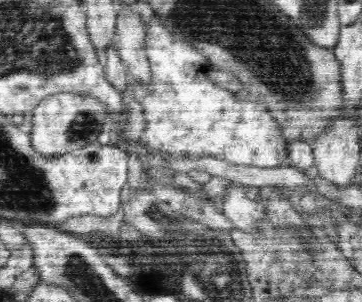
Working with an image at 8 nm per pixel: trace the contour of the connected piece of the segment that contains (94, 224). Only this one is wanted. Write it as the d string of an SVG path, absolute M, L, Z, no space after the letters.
M122 209L109 217L99 217L93 214L85 214L66 219L60 231L70 233L79 237L99 236L99 237L119 237L119 227L124 219Z

